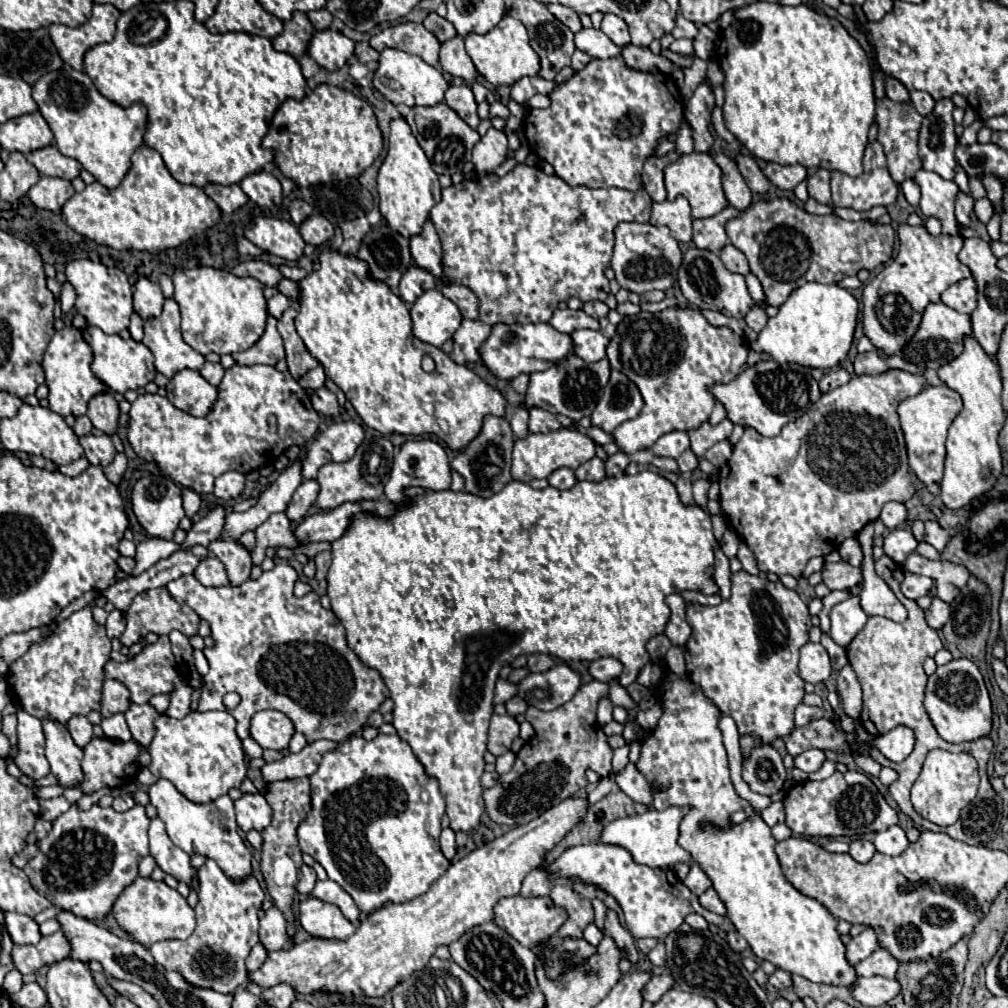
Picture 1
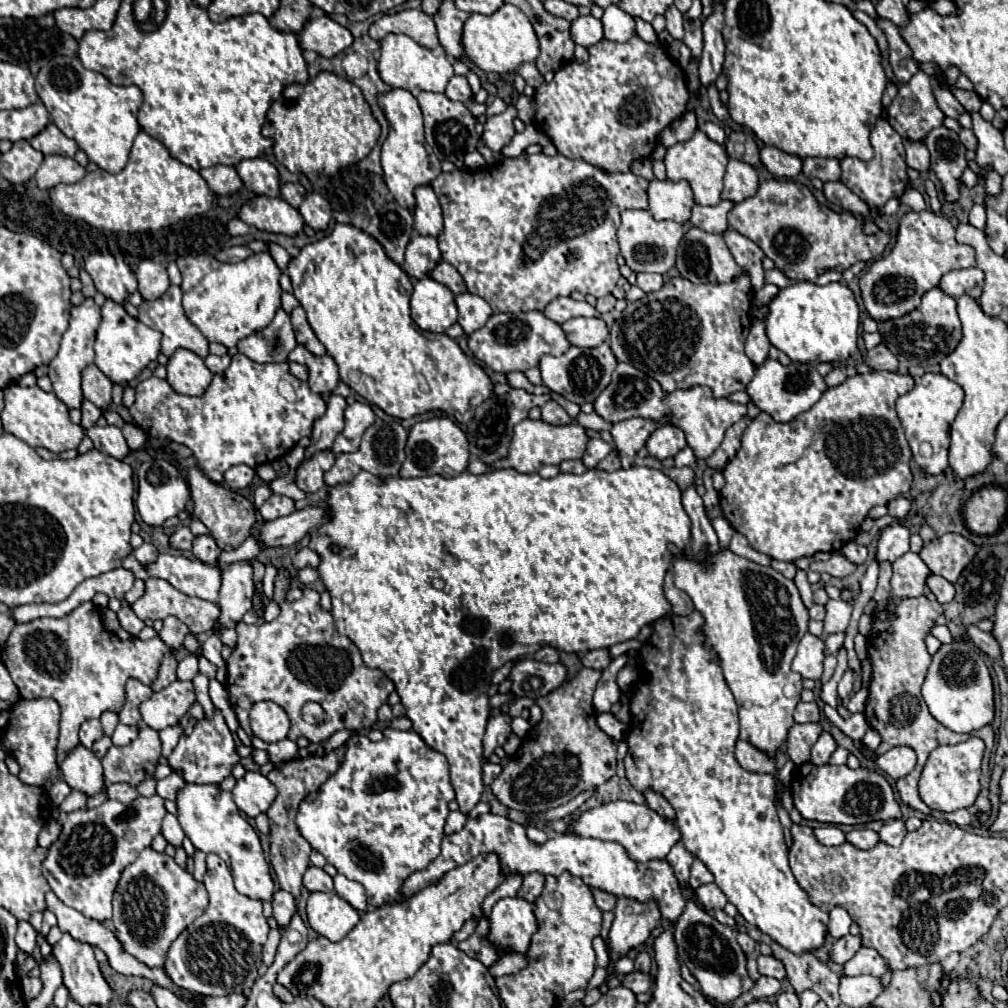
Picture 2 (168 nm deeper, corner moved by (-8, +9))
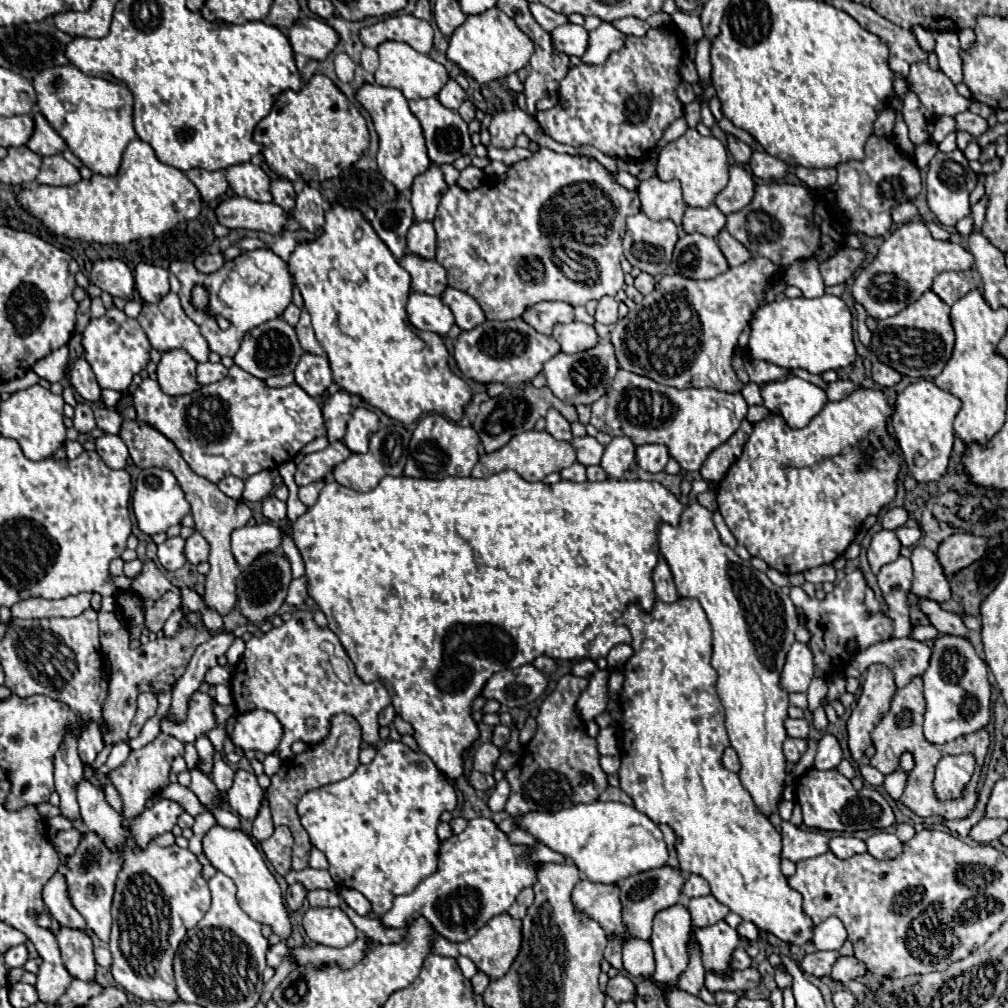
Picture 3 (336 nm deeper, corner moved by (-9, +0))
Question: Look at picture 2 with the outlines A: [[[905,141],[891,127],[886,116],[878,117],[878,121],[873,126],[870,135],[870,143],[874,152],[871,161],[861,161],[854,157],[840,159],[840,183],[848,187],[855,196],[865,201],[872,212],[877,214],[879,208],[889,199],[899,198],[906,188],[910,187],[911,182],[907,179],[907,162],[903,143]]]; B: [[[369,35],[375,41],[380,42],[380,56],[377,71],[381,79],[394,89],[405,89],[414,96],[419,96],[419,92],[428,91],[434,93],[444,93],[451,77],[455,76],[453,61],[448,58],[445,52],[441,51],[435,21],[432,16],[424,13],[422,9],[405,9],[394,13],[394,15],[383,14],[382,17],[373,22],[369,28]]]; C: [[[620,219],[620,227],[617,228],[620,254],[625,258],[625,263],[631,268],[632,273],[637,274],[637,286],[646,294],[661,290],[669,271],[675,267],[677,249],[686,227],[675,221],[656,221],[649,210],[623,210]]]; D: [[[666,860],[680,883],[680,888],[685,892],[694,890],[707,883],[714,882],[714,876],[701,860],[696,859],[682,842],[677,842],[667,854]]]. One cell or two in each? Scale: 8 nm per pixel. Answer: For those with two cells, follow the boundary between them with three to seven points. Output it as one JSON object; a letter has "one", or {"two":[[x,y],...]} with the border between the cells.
{"A":"one","B":{"two":[[379,41],[387,34],[402,33],[410,36],[422,46],[440,51]]},"C":{"two":[[636,273],[657,272],[665,277]]},"D":{"two":[[695,858],[690,864],[687,879],[691,891]]}}

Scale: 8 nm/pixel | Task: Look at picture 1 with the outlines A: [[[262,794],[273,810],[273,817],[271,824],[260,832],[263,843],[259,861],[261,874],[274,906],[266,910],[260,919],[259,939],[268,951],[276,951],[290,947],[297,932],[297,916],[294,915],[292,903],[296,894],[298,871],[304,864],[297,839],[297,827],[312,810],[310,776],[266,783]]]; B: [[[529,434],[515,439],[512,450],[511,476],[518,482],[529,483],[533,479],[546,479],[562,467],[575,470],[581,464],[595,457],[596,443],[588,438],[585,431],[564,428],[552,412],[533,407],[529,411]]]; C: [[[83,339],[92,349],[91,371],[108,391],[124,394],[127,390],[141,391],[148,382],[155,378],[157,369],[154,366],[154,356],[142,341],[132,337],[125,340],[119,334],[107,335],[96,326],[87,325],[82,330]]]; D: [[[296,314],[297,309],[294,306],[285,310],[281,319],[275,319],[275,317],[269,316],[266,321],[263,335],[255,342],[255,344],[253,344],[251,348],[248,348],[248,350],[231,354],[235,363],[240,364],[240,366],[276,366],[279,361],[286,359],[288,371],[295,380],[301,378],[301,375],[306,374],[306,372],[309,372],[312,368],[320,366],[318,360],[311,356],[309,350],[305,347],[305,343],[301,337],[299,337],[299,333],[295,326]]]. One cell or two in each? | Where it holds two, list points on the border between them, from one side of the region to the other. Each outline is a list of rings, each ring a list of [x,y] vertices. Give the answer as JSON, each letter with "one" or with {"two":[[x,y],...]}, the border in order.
{"A":{"two":[[274,906],[283,914],[286,936],[290,942]]},"B":{"two":[[561,427],[546,432],[529,432]]},"C":"one","D":{"two":[[278,319],[277,331],[282,339],[286,358]]}}

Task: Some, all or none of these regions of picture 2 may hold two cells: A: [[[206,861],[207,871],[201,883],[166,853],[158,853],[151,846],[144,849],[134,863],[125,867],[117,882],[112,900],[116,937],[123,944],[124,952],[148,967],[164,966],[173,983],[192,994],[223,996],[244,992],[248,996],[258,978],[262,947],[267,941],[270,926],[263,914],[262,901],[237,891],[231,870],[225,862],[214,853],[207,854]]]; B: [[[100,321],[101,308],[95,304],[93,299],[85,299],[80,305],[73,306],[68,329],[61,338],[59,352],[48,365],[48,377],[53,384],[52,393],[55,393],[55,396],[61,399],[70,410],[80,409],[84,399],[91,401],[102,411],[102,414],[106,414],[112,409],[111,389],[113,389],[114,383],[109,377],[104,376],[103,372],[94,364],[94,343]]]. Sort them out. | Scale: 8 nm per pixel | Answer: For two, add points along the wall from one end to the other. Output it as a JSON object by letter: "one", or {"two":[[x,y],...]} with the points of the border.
{"A":{"two":[[202,881],[207,894],[207,904],[203,912],[170,943],[165,953],[164,965]]},"B":{"two":[[94,364],[89,364],[82,371],[81,392],[84,398]]}}

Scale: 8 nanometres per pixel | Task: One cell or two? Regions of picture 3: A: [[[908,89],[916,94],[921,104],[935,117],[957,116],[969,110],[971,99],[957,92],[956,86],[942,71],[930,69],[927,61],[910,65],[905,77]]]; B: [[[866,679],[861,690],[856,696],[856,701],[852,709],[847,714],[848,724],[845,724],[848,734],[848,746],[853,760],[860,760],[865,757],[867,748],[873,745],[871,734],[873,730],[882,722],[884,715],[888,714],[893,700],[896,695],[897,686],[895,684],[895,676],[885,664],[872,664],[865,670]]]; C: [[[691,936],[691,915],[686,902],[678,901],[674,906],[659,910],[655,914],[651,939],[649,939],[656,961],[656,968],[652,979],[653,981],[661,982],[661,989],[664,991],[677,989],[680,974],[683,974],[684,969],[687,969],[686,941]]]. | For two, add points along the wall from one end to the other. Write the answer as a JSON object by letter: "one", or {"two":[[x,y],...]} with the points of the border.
{"A":"one","B":"one","C":"one"}

